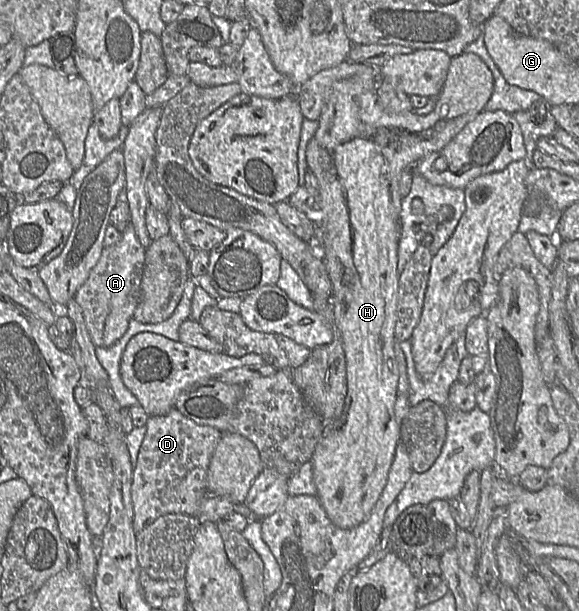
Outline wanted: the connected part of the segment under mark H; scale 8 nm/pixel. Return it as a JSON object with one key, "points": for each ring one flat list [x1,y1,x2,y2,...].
{"points":[[463,52,452,57,444,86,437,97,434,110,428,115,417,115,415,112,390,113,383,109,376,94,378,79,352,77,333,85,328,100,319,117,318,128,306,147,306,161,310,170,318,180,319,194,317,208,319,208,319,223,321,228,321,245,324,247,324,262,333,285,331,297,332,310,340,333,341,344,346,358,347,395,344,411,338,419,323,419,322,435,316,449,312,454,314,466,314,482,318,495,326,514,332,523,341,529,352,529,363,523,371,514,374,506,380,498,388,480,388,474,394,460,396,447,401,441,401,422,395,416,395,403,399,394,399,365,395,351,397,343,395,338,395,325,397,320,398,301,398,245,399,245,399,215,401,211,401,200,399,180,402,172,410,169,414,164,431,153,444,148,471,120,484,110,490,99,494,81,493,75,481,58,473,53]]}

